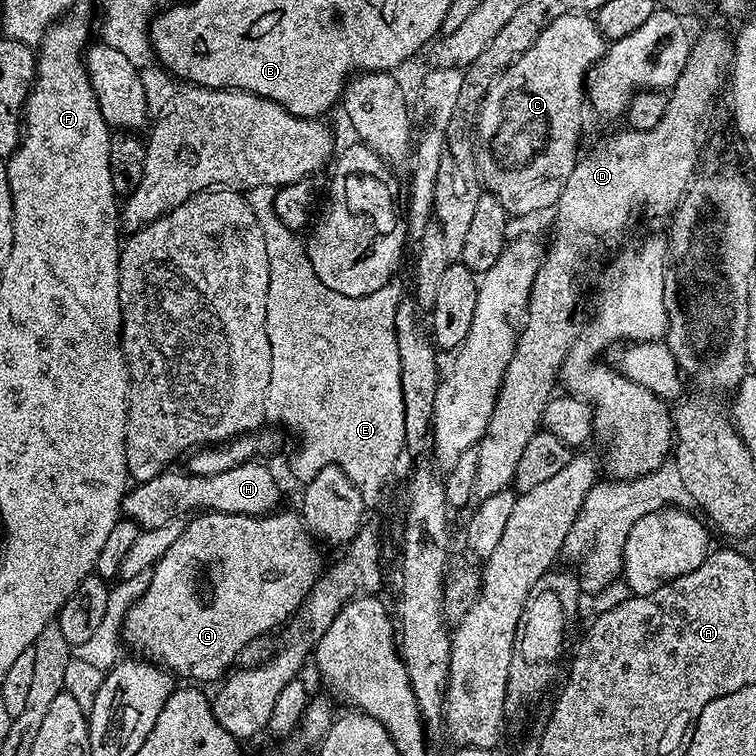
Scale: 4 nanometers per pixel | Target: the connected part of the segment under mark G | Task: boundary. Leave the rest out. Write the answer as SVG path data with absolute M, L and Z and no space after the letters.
M205 511L204 516L196 516L187 521L185 530L175 539L174 544L163 554L162 558L157 561L153 568L153 578L149 589L132 606L125 616L122 640L125 645L132 647L133 653L139 654L143 659L167 670L169 673L188 672L189 681L200 682L196 680L216 680L219 681L239 661L244 647L250 642L264 638L267 632L272 632L276 627L287 625L300 611L300 605L310 594L310 590L316 581L322 575L320 568L320 552L317 541L311 532L304 527L303 520L295 511L280 512L273 511L271 514L259 516L235 516L229 512Z

